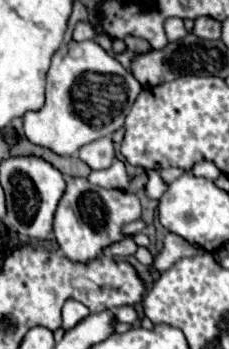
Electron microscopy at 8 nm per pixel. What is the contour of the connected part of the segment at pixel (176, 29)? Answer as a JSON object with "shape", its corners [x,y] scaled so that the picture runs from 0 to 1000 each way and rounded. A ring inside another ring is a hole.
{"shape":[[[729,52],[729,57],[721,57],[721,92],[729,92],[729,109],[738,109],[747,120],[755,120],[755,115],[790,115],[790,103],[817,97],[790,52]]]}

